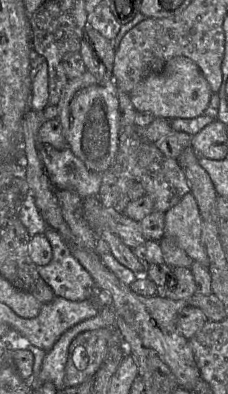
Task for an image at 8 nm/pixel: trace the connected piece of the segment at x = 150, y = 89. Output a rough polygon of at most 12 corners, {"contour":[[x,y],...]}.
{"contour":[[171,58],[128,95],[137,111],[203,115],[212,94],[196,63]]}

